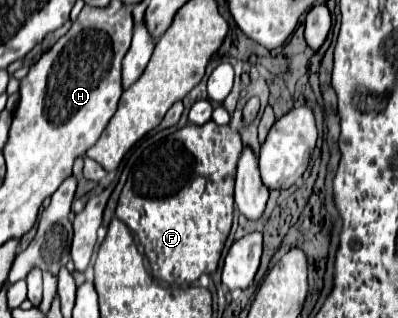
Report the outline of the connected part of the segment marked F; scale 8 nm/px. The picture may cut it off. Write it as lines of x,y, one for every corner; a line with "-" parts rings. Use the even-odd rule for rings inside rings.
208,121
204,125
188,123
186,127
164,137
148,135
130,151
130,173
120,193
116,217
124,221
144,245
144,253
156,279
162,279
170,285
184,285
194,283
202,273
216,271
224,241
232,227
234,177
242,149
242,139
236,129

